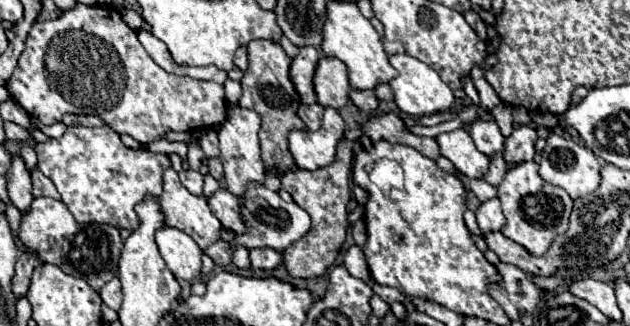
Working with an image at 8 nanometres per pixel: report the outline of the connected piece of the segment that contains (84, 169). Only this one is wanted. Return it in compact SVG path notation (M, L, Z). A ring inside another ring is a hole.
M73 125L63 137L37 143L35 153L39 171L55 183L61 201L79 223L111 223L117 229L129 231L137 227L137 213L133 207L145 197L145 191L153 191L157 197L161 195L163 171L171 167L171 159L165 153L125 147L109 125L99 129Z

